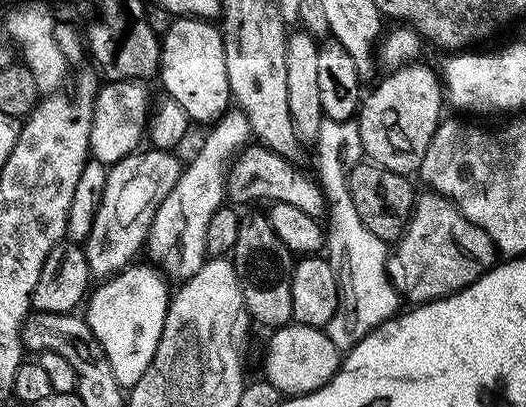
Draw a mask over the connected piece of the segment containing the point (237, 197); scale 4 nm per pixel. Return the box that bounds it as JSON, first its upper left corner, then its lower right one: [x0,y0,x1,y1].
[226,143,327,218]

